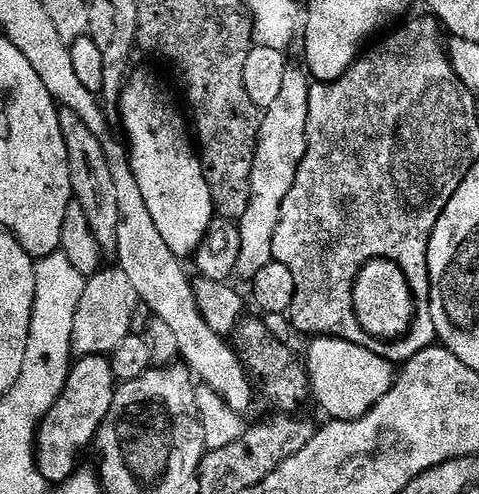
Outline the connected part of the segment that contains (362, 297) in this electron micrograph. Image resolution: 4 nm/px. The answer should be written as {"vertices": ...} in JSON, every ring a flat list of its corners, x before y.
{"vertices":[[376,262,368,266,350,288,350,314,354,316,358,334,364,338,364,342,354,344,365,348,372,344,380,350,380,358,400,366,400,348,416,338,418,332,420,304,414,290,416,288,410,284,408,272,400,262]]}

